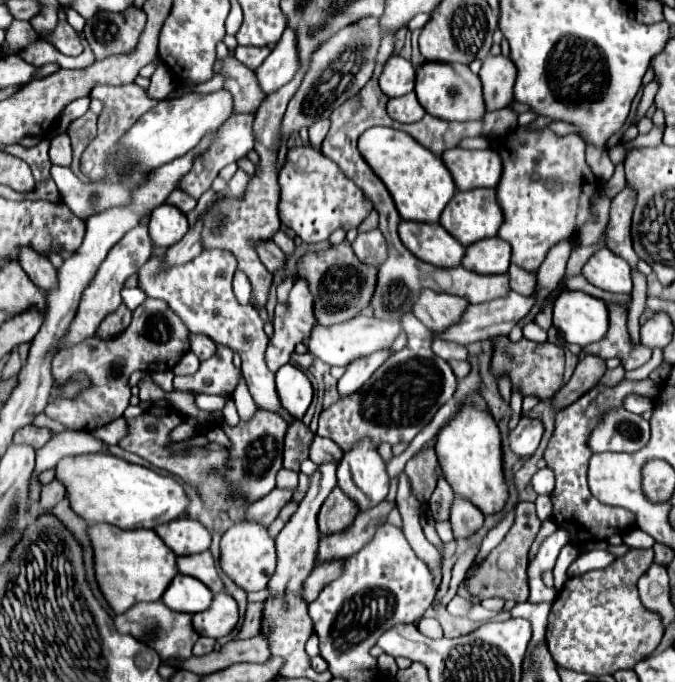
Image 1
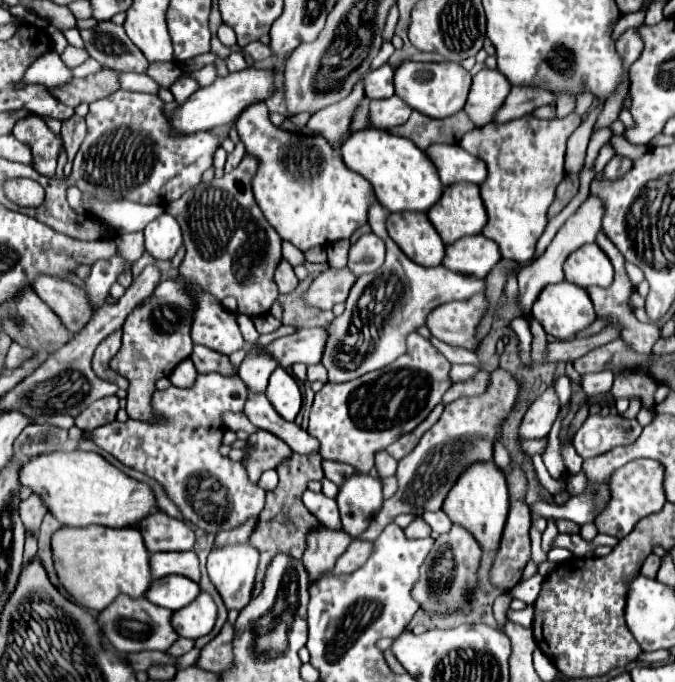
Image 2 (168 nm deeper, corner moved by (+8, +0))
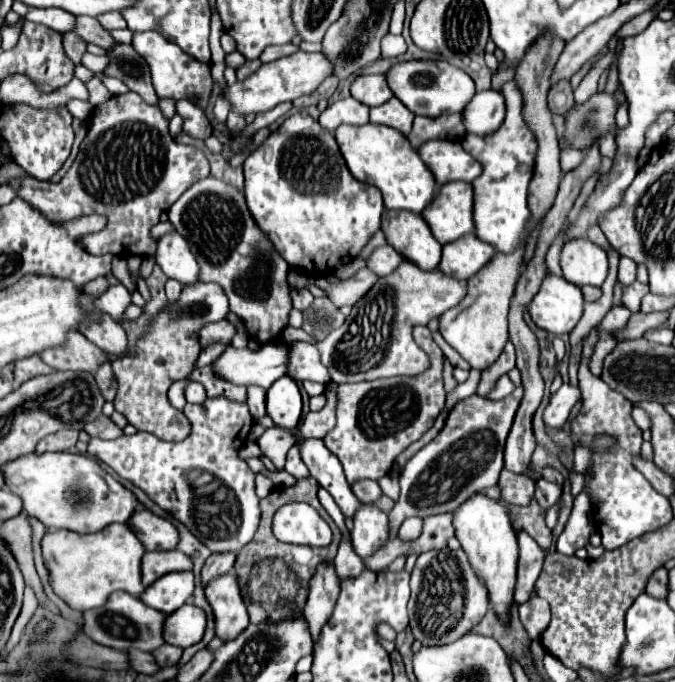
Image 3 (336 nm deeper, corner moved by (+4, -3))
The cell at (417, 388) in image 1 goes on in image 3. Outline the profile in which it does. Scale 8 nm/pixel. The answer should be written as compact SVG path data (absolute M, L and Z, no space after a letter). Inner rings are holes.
M426 326L414 328L414 340L430 358L430 368L424 370L424 374L418 374L416 378L380 378L338 386L336 426L324 436L324 444L338 456L350 484L360 478L378 480L388 474L394 458L418 440L444 408L444 354Z

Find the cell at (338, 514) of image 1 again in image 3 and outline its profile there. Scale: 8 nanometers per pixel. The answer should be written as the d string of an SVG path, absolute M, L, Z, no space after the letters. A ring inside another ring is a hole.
M328 562L328 566L318 566L316 574L308 582L308 600L304 608L304 616L314 640L320 634L320 628L328 622L338 592L340 592L340 582L338 582L334 562Z

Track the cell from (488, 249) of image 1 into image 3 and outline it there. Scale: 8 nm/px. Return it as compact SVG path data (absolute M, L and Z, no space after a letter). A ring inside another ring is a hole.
M468 234L444 246L440 270L452 278L470 280L494 258L494 254L496 250L492 246L478 240L474 234Z

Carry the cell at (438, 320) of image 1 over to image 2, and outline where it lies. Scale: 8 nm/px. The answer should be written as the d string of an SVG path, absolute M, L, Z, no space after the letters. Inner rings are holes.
M485 291L474 295L466 301L452 301L448 305L436 307L426 325L432 335L448 345L464 347L468 351L476 351L480 341L476 339L476 329L488 309L488 299Z

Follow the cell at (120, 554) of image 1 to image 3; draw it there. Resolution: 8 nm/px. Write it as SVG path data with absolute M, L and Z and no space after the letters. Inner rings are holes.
M112 524L96 534L76 534L68 530L48 532L42 538L44 564L50 572L54 592L74 610L92 610L108 602L112 592L128 592L140 596L142 586L142 556L144 546L128 524Z

